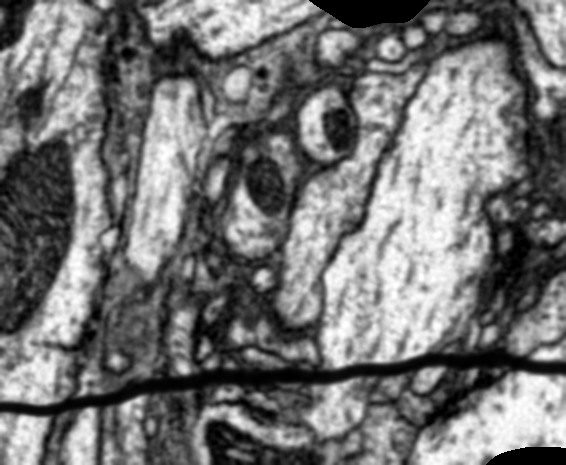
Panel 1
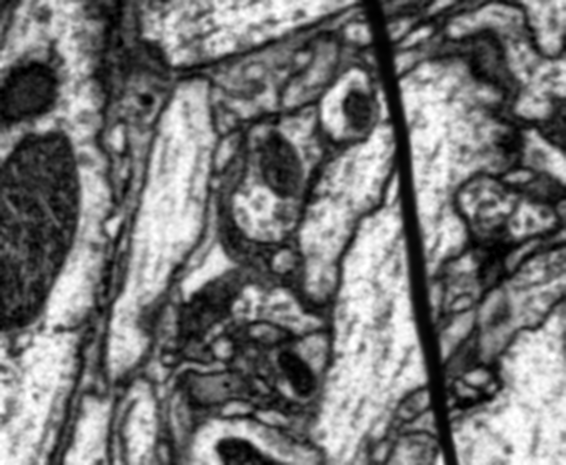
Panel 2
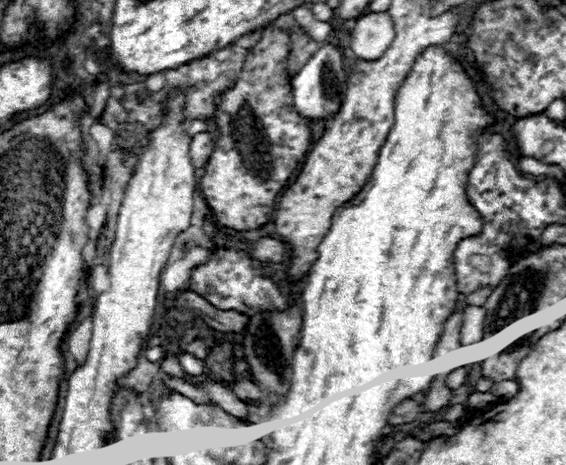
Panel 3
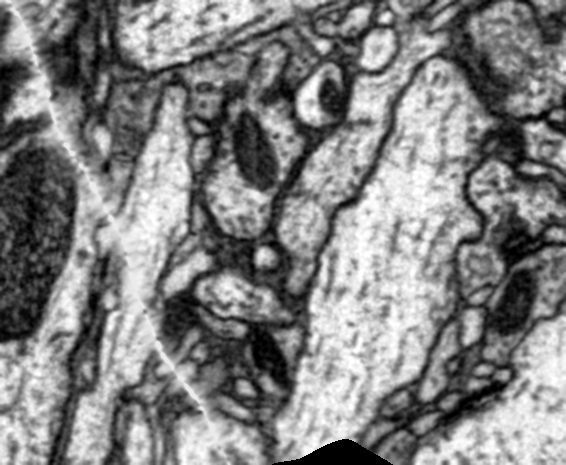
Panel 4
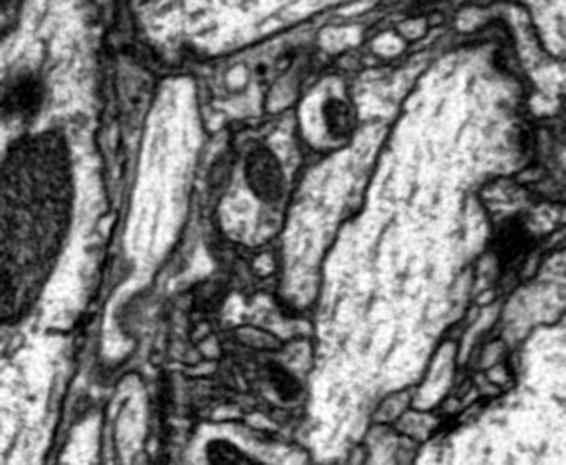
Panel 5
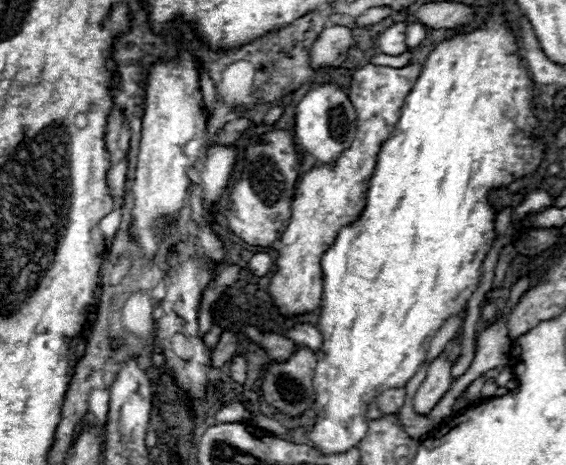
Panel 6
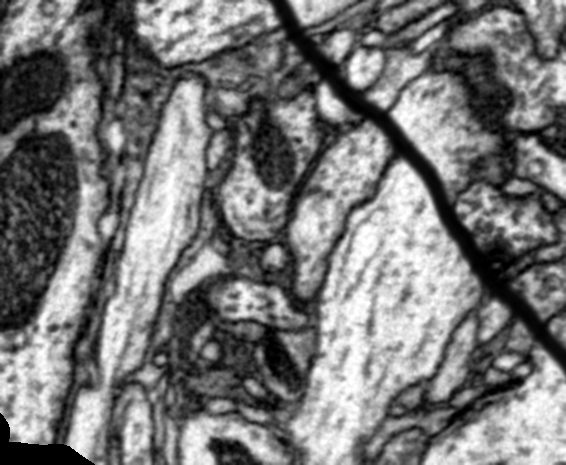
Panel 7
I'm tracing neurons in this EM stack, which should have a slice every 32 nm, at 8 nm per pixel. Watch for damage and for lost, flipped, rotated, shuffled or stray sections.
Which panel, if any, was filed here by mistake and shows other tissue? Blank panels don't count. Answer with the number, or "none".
none

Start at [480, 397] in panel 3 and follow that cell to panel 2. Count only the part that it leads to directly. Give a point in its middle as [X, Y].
[465, 393]

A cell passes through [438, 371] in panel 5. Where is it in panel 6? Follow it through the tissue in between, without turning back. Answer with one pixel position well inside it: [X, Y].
[439, 379]

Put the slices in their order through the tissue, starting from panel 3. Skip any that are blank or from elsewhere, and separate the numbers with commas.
3, 4, 7, 2, 5, 1, 6

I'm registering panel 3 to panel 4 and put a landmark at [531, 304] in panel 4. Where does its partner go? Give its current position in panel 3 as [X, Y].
[532, 304]

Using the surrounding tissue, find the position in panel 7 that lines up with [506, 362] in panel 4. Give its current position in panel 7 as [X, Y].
[526, 354]

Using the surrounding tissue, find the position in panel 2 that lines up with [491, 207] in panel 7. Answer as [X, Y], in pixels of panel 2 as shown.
[491, 195]

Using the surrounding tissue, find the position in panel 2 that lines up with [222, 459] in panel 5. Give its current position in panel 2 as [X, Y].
[236, 456]

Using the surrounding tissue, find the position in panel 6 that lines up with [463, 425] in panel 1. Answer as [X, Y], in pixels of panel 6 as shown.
[464, 438]

